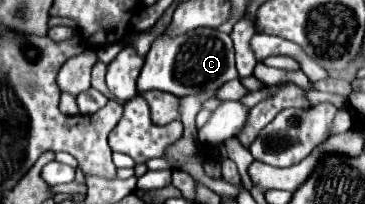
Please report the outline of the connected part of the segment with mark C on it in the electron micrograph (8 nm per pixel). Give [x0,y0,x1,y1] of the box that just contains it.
[137,28,237,96]

